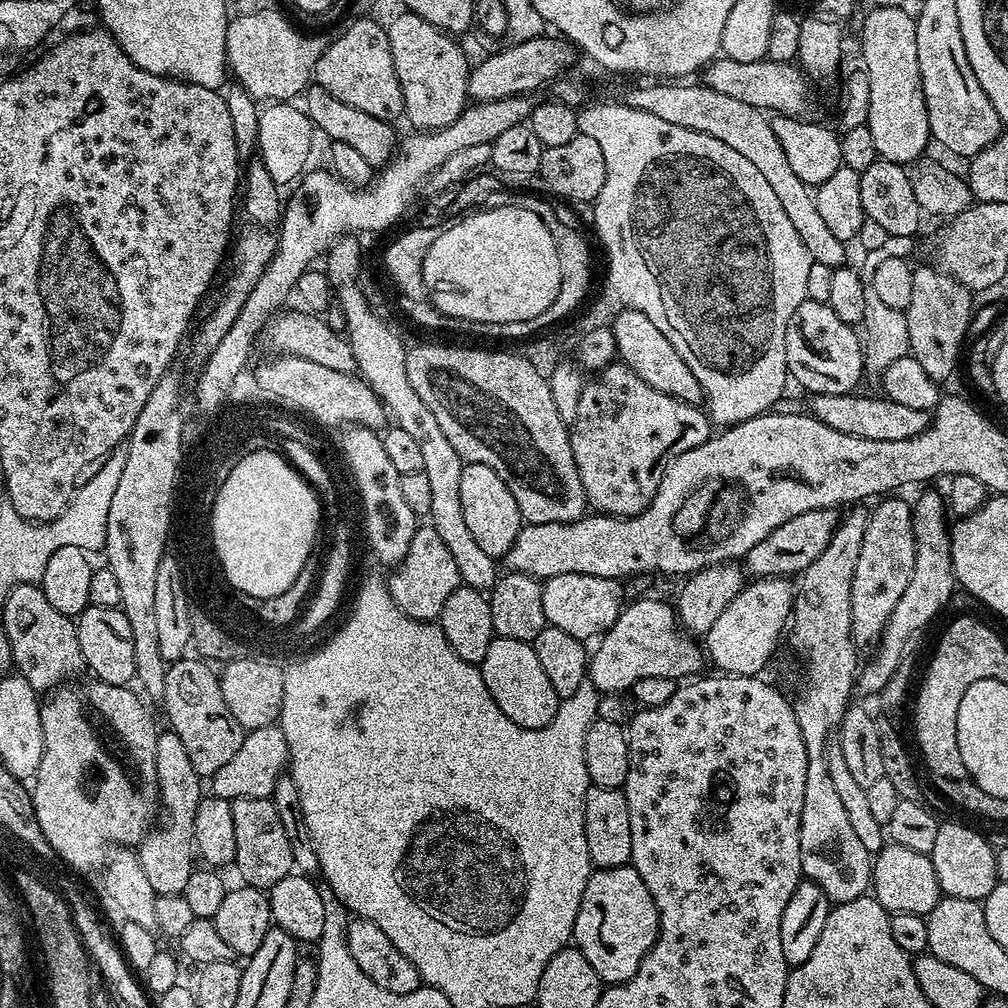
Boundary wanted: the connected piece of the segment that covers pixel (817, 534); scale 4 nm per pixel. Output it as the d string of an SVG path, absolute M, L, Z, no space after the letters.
M823 508L822 510L810 510L806 514L798 514L798 518L790 518L790 522L782 522L778 530L766 534L758 546L749 550L746 557L746 568L753 577L783 576L795 577L803 572L822 550L826 550L830 538L834 538L834 530L840 525L842 516L835 508Z

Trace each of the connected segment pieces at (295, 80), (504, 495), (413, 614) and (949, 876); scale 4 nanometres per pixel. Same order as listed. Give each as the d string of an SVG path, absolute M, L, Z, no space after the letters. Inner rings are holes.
M272 8L233 15L228 22L228 71L235 83L244 87L257 102L295 101L313 83L316 63L325 47L325 41L299 32L282 13Z
M465 463L462 470L462 514L466 514L466 526L470 526L470 534L474 534L474 542L486 550L494 558L507 557L510 546L514 546L514 538L518 538L522 521L518 502L514 494L490 470L490 466Z
M431 526L417 527L414 538L410 538L410 550L395 565L394 571L386 580L388 592L394 598L398 607L410 618L426 620L429 622L439 621L442 614L442 606L446 606L446 598L454 594L462 586L458 565L450 555L446 542Z
M941 823L934 838L934 850L930 854L934 874L938 874L938 886L944 896L984 901L998 882L996 874L997 849L980 832L964 824Z

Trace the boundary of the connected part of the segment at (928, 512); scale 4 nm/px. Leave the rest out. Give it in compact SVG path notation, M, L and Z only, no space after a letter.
M929 488L916 502L913 501L911 509L915 538L915 566L911 580L885 620L884 633L876 648L878 654L865 668L863 665L857 675L857 689L873 696L881 693L902 664L902 654L908 640L924 629L942 608L944 610L949 605L957 585L956 576L953 574L952 538L945 497L938 490Z

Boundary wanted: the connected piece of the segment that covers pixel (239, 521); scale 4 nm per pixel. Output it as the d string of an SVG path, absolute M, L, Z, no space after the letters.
M279 451L256 452L241 458L222 482L212 508L212 535L233 581L268 599L294 586L294 578L298 578L305 562L313 555L320 518L322 522L322 500L316 488Z

